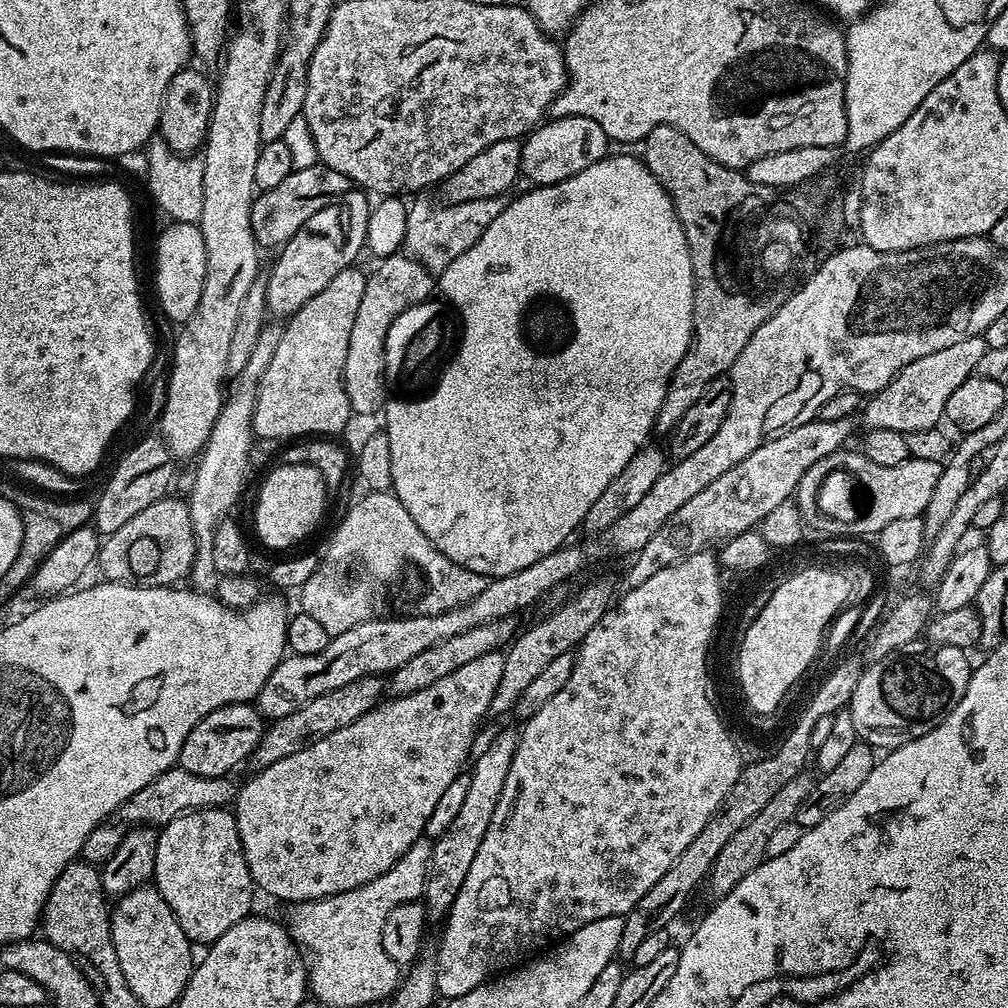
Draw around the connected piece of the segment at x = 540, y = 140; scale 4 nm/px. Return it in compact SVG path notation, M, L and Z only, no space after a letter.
M558 116L545 119L536 125L520 145L520 170L536 185L557 184L566 178L576 176L578 170L594 166L610 152L610 141L602 126L590 118L581 116Z

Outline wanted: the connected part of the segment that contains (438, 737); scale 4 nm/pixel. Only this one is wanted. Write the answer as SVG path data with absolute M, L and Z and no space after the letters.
M503 651L481 654L478 658L473 658L467 666L454 670L454 674L446 674L446 678L434 682L434 686L426 686L426 690L418 690L414 694L385 699L366 714L362 714L358 722L350 722L350 726L342 726L342 730L334 730L334 734L326 734L326 738L306 746L306 750L298 750L298 754L290 754L290 758L278 758L274 766L266 766L253 771L252 777L245 784L239 785L234 801L238 834L242 842L246 866L252 875L253 885L259 891L261 888L266 895L273 896L276 900L299 902L321 900L327 896L342 894L358 886L366 886L366 882L374 882L374 878L386 874L386 870L390 870L390 866L394 866L394 862L398 862L398 858L402 858L402 854L406 854L406 850L410 850L414 842L422 839L426 822L430 822L430 814L434 811L434 806L438 806L442 793L449 788L450 782L454 782L454 778L458 778L465 771L473 755L472 743L476 740L476 731L479 730L484 715L486 717L489 715L494 690L498 690L498 682L502 682L503 667Z

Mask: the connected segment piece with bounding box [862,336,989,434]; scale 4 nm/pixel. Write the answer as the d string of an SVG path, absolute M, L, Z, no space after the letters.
M975 336L954 342L954 346L945 346L943 350L934 350L934 354L918 358L918 362L910 362L910 366L902 369L881 392L867 397L862 408L863 427L898 430L905 434L937 427L945 419L944 411L946 402L950 402L950 394L954 394L966 378L974 375L978 362L982 362L982 354L986 354L988 348L983 336Z

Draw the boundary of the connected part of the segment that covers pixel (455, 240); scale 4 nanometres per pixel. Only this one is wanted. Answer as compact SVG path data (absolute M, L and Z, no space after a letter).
M507 195L495 196L494 198L478 198L467 200L461 204L448 204L444 208L435 208L432 204L416 198L413 204L407 205L406 234L404 235L403 247L407 255L417 260L425 270L433 274L439 274L458 258L458 254L466 254L482 234L486 234L486 226L506 210L509 197Z

